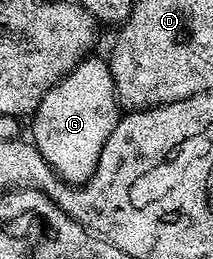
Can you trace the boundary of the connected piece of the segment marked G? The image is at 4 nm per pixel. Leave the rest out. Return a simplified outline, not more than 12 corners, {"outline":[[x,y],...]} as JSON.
{"outline":[[109,61],[44,95],[30,140],[65,177],[94,174],[120,121]]}

